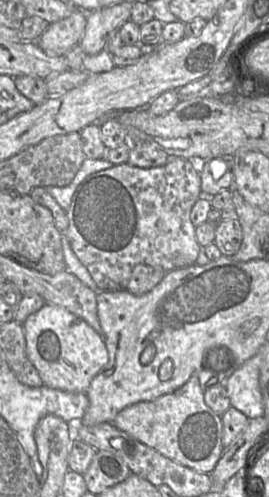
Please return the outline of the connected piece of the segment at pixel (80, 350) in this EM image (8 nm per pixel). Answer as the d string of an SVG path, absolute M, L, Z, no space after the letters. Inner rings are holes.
M46 303L39 311L23 322L26 340L26 355L38 370L43 384L49 388L85 393L93 378L101 372L109 360L104 337L99 335L87 322L70 311L55 304Z

